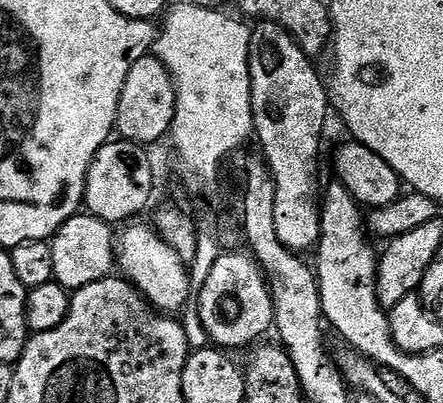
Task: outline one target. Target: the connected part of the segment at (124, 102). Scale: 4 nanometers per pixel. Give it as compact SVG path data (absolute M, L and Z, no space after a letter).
M154 55L138 59L134 67L130 67L130 75L126 75L126 83L118 99L115 132L123 140L148 147L171 132L175 114L176 88L164 65Z

